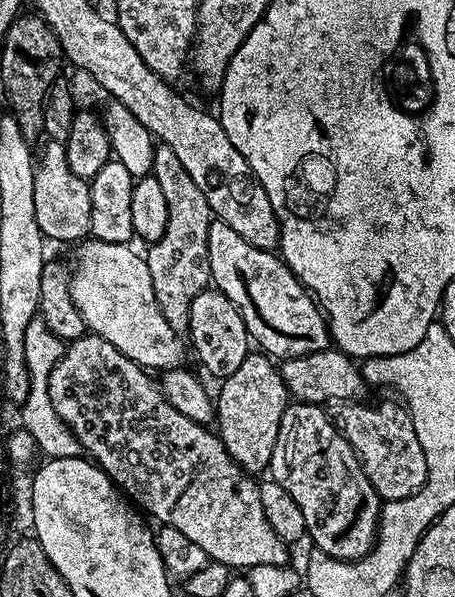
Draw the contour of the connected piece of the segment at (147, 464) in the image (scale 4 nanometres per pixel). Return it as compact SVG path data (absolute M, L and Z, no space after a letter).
M95 335L67 342L63 355L48 376L48 398L54 403L54 411L58 411L62 423L78 439L81 450L100 466L105 476L135 504L137 501L149 518L157 517L160 525L173 525L190 543L202 547L209 561L217 561L236 571L247 571L259 565L289 564L289 546L274 535L274 527L266 523L257 478L234 463L211 428L186 419L178 407L169 403L157 378L143 365L122 355L114 343Z

